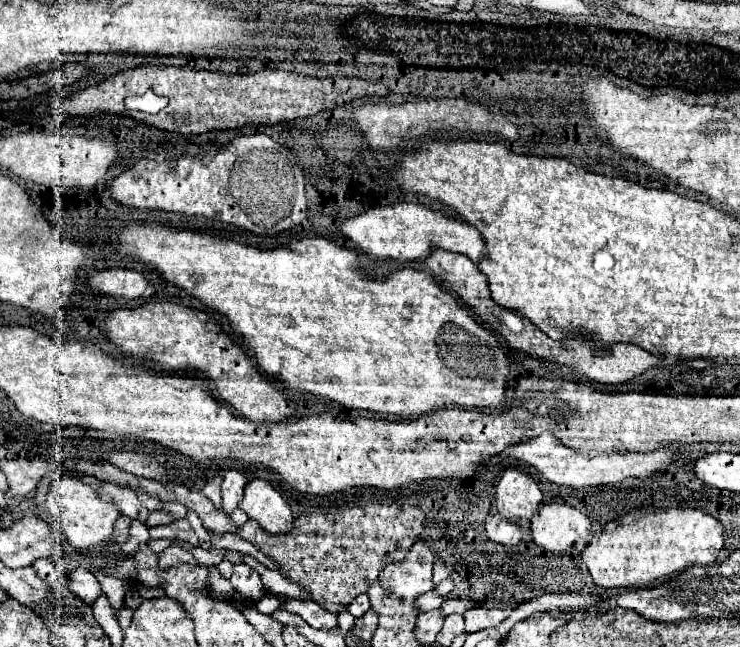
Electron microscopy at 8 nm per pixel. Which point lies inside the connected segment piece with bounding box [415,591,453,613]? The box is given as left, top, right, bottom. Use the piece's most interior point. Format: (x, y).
(429, 601)

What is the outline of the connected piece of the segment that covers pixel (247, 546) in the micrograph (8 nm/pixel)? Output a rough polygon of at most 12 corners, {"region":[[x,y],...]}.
{"region":[[209,533],[215,549],[251,555],[267,569],[279,571],[279,563],[257,545],[239,535]]}

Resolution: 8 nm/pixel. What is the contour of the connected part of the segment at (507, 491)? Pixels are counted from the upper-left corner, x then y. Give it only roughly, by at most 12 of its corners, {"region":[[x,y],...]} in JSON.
{"region":[[507,469],[497,483],[503,517],[531,519],[541,503],[537,481]]}

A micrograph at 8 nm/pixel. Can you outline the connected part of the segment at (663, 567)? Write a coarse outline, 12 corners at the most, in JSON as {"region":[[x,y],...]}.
{"region":[[667,509],[581,553],[595,585],[655,587],[713,565],[721,523]]}

